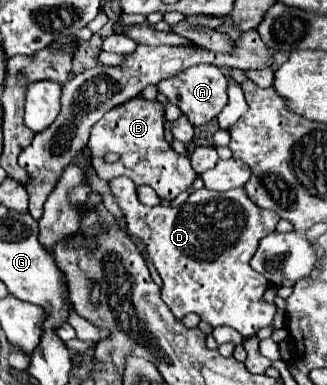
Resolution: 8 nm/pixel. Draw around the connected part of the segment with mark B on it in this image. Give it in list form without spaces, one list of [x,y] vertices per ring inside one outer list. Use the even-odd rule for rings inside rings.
[[[137,95],[135,99],[129,99],[123,105],[113,107],[107,111],[91,129],[91,137],[87,147],[93,155],[93,167],[97,175],[103,181],[109,181],[113,177],[125,175],[137,185],[149,185],[155,189],[155,193],[161,199],[175,199],[181,191],[185,191],[197,173],[191,169],[189,159],[175,153],[169,143],[165,141],[163,133],[165,125],[165,111],[159,101],[149,101],[143,95]],[[107,153],[119,155],[119,161],[107,163]]]

